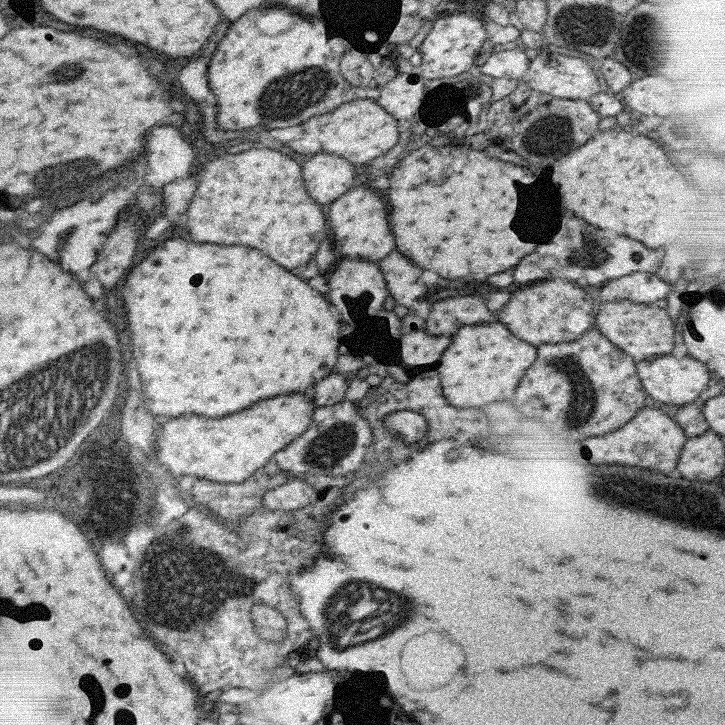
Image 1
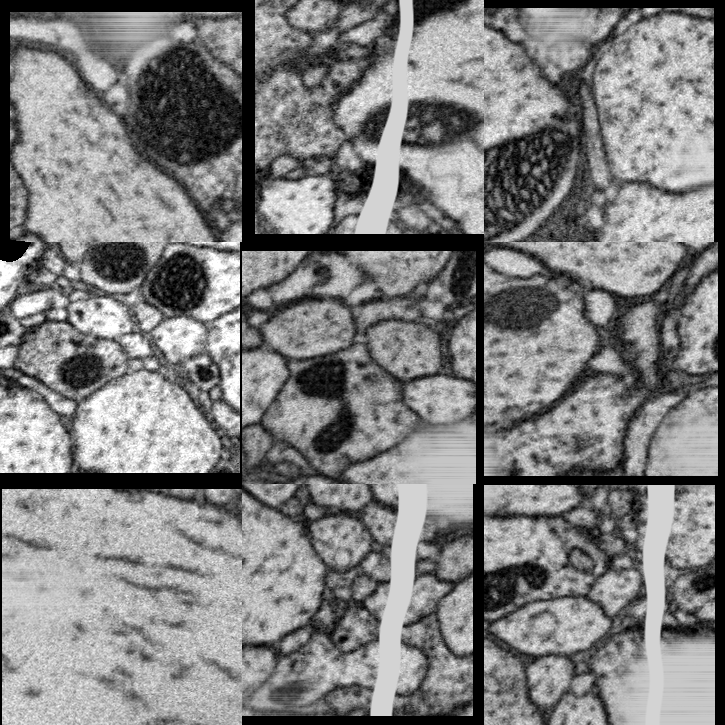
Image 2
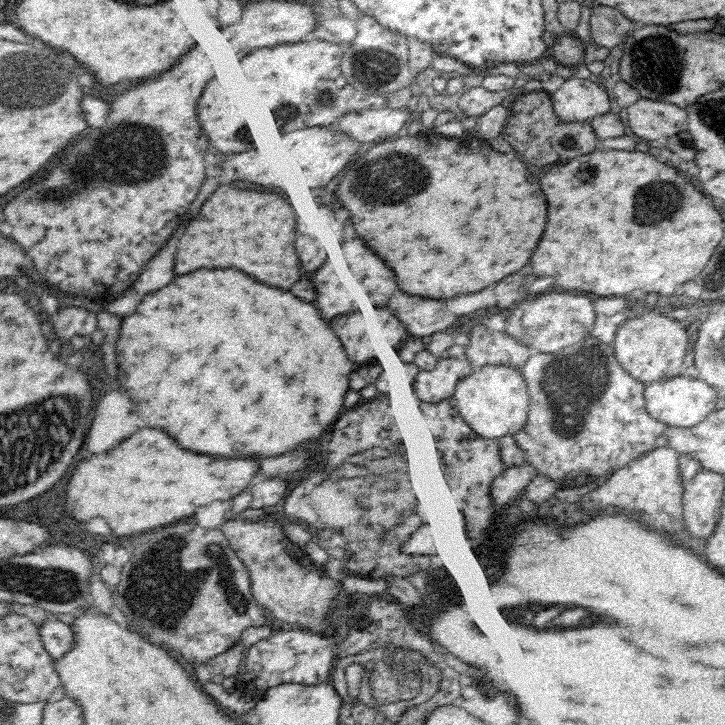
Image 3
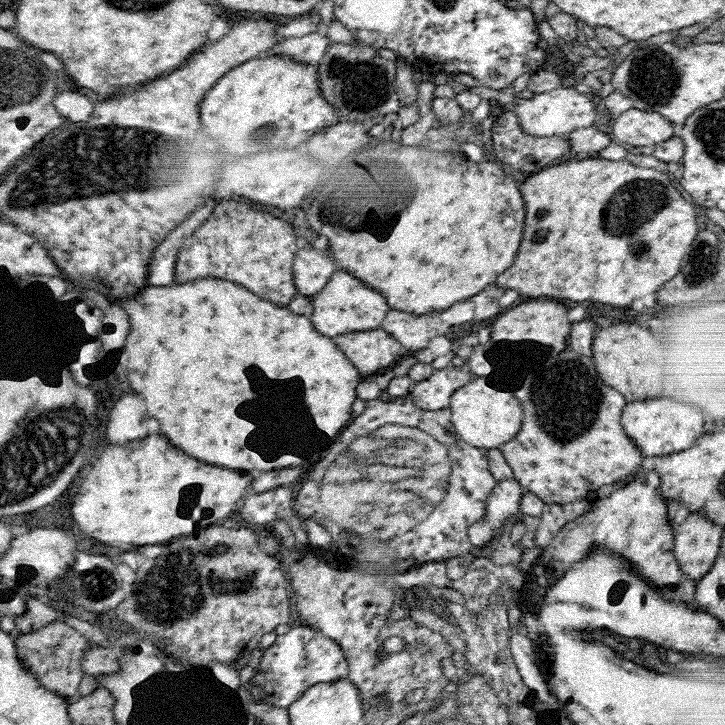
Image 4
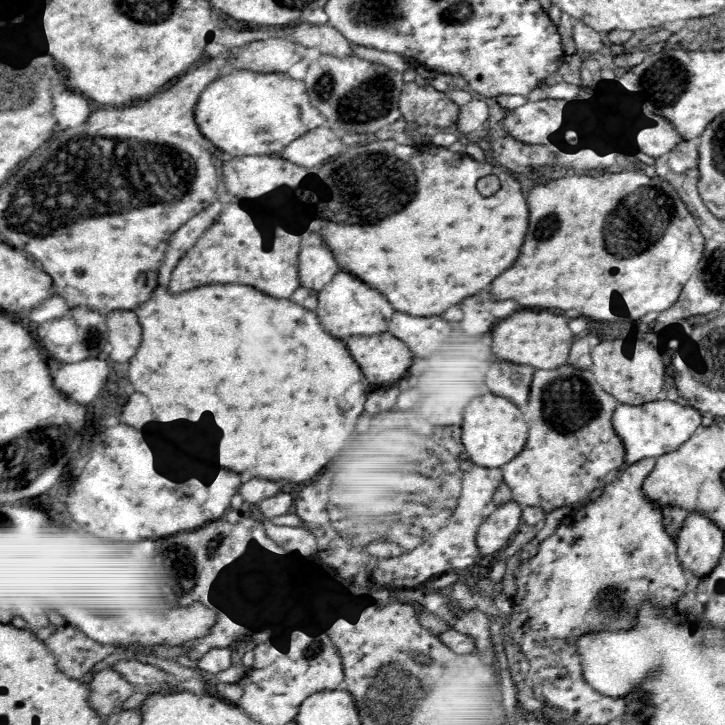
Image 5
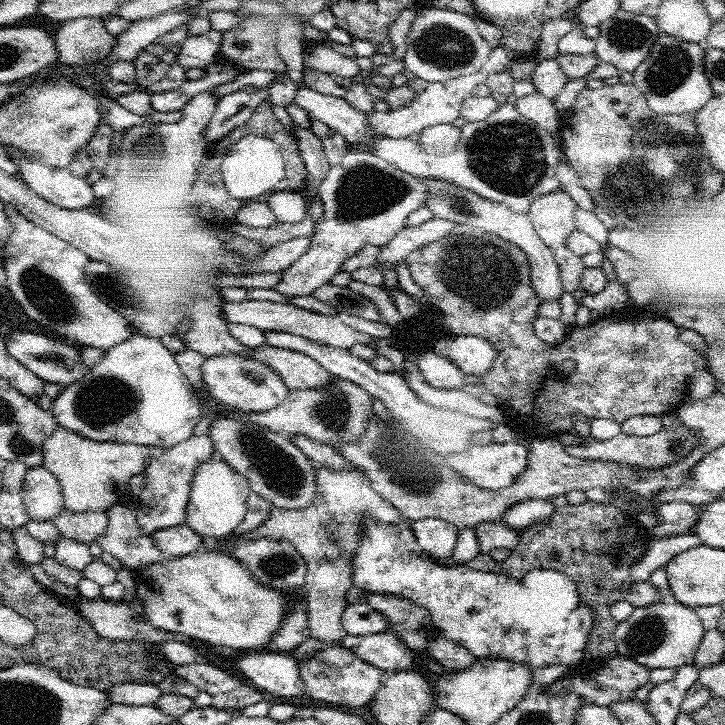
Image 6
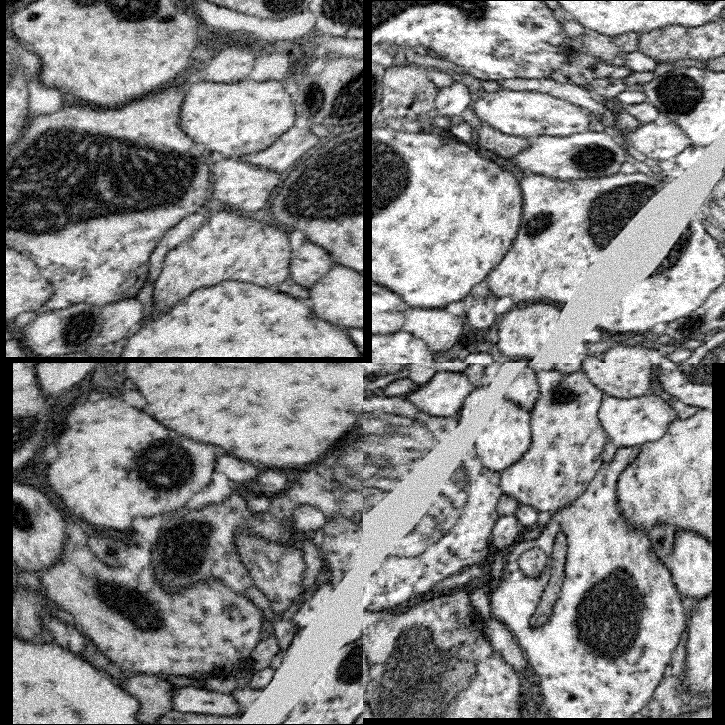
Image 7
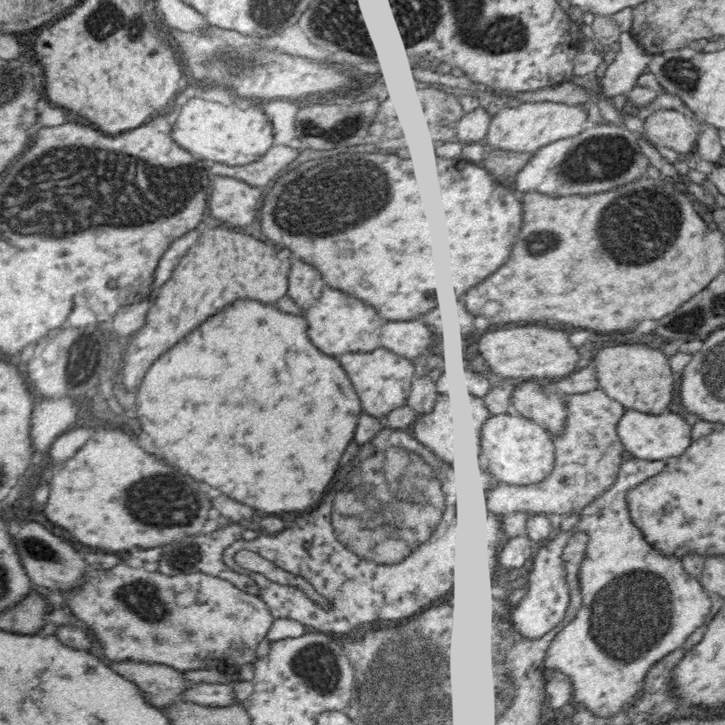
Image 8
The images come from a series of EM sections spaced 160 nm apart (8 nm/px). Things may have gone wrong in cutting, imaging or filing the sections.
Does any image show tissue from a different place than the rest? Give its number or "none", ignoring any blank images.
6

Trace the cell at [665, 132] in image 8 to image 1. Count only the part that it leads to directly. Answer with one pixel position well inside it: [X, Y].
[658, 95]

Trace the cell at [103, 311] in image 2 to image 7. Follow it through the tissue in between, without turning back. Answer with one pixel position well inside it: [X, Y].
[514, 113]

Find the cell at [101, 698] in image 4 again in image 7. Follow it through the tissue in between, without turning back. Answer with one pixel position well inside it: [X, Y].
[154, 693]

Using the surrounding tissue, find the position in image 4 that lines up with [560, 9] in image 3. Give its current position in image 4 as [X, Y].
[543, 14]

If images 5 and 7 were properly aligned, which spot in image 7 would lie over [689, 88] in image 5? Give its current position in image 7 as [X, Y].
[698, 93]

